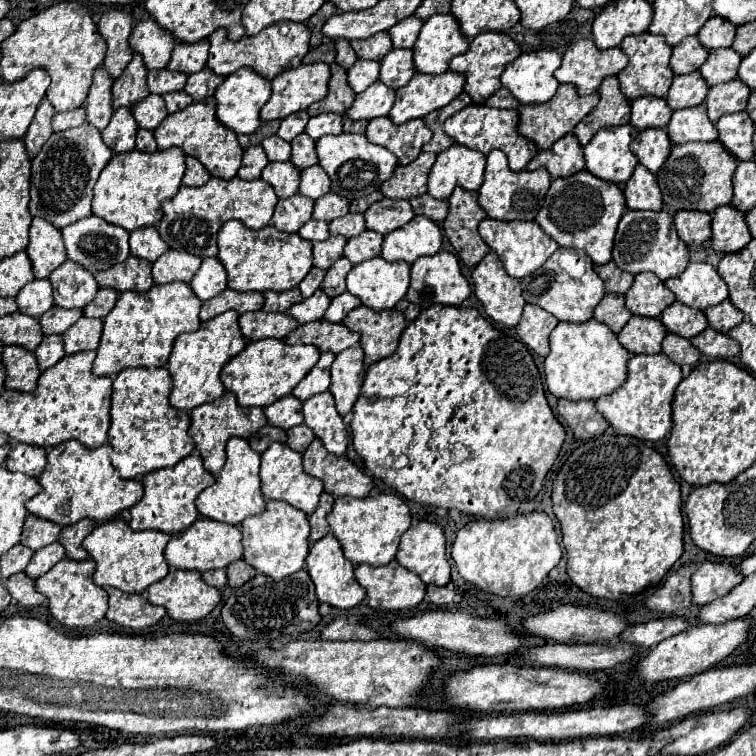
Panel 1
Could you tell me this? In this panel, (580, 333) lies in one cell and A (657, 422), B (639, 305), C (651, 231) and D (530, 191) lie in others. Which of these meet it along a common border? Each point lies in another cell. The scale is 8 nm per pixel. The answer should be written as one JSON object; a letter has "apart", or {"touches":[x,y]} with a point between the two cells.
{"A":{"touches":[621,384]},"B":"apart","C":"apart","D":"apart"}

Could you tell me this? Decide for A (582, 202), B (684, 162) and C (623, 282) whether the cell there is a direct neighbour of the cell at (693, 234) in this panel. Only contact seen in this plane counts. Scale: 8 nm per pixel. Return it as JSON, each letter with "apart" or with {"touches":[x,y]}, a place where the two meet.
{"A":"apart","B":{"touches":[693,209]},"C":"apart"}

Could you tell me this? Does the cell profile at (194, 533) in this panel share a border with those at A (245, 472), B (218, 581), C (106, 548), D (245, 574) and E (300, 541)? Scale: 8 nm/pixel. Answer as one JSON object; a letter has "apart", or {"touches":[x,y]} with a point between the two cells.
{"A":{"touches":[218,521]},"B":{"touches":[213,569]},"C":{"touches":[163,552]},"D":{"touches":[233,561]},"E":{"touches":[241,540]}}

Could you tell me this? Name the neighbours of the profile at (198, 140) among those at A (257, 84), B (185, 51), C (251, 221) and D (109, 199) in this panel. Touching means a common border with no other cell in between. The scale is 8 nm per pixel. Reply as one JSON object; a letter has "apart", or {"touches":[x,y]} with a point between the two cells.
{"A":{"touches":[219,121]},"B":"apart","C":{"touches":[223,178]},"D":{"touches":[174,147]}}

